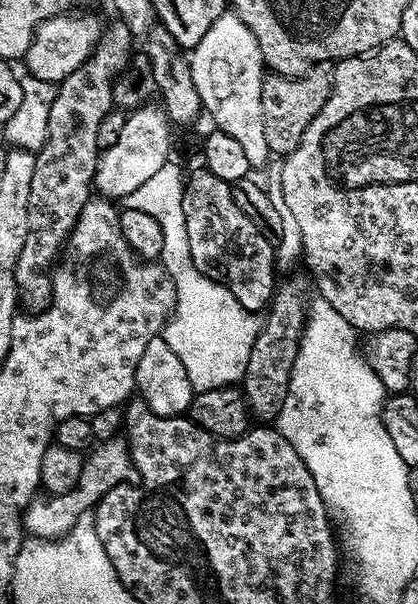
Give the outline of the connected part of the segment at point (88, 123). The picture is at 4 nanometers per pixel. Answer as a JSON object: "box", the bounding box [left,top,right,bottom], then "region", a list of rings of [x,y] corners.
{"box":[16,22,136,313],"region":[[[121,22],[107,23],[92,54],[68,78],[57,85],[55,101],[48,113],[47,140],[36,152],[32,170],[32,190],[28,194],[28,234],[24,250],[16,266],[18,298],[31,313],[42,311],[54,294],[51,269],[76,226],[84,206],[92,199],[94,171],[100,149],[96,134],[100,122],[115,107],[114,81],[130,65],[132,49],[136,44],[130,27]]]}

